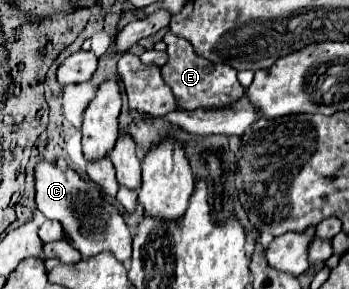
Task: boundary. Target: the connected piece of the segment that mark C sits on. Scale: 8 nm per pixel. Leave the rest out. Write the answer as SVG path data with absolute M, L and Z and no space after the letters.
M40 161L36 165L36 203L46 219L58 219L64 227L66 241L82 253L84 259L98 253L110 251L120 263L126 263L132 255L132 235L118 213L118 209L108 203L92 181L80 179L72 169L60 171L50 161Z

